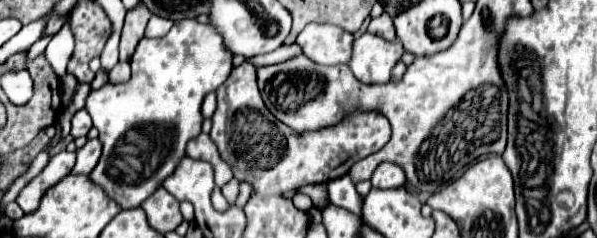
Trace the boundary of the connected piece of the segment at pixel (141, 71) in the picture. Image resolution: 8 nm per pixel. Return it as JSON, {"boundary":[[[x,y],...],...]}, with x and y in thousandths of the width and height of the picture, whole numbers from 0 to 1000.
{"boundary":[[[303,84],[273,160],[236,160],[229,210],[219,244],[219,336],[209,353],[176,353],[152,378],[142,412],[142,462],[156,496],[156,529],[166,546],[166,588],[173,605],[173,647],[149,731],[156,773],[166,773],[176,815],[193,840],[206,882],[229,874],[243,832],[270,782],[270,765],[296,706],[300,672],[310,655],[313,588],[337,555],[337,429],[343,395],[363,378],[387,311],[390,227],[377,210],[370,143],[350,101],[330,84]]]}

